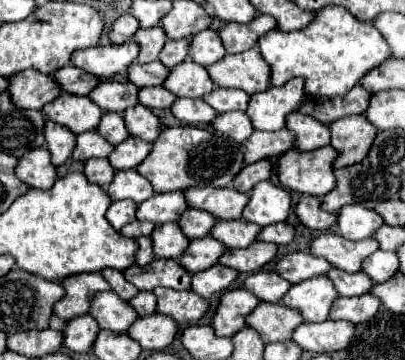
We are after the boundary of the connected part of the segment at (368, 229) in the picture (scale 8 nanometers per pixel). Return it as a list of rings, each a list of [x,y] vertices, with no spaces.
[[[346,205],[344,209],[338,211],[338,235],[358,241],[358,239],[368,239],[384,225],[384,219],[374,211],[366,209],[362,205]]]

